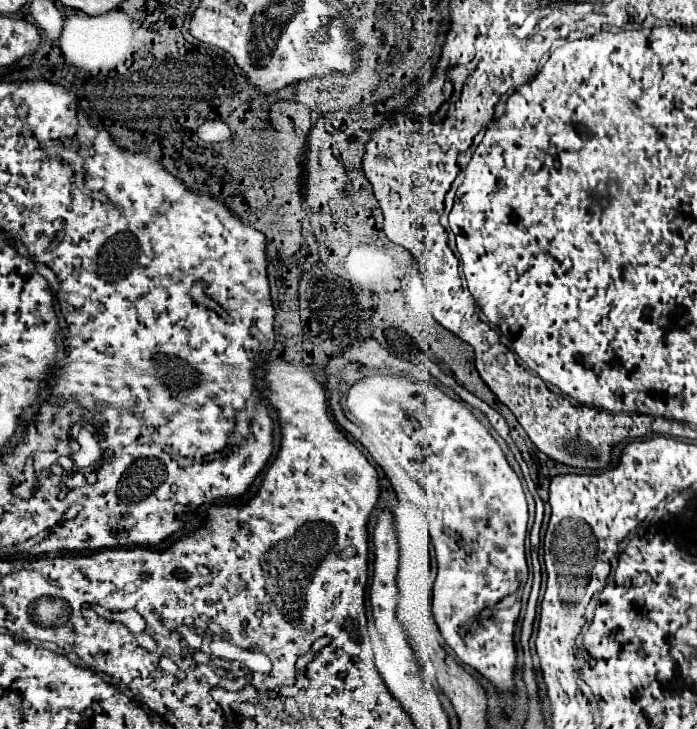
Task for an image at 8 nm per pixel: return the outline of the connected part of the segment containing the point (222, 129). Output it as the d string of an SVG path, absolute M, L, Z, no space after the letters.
M205 121L197 135L205 143L221 143L229 139L229 127L223 121Z

